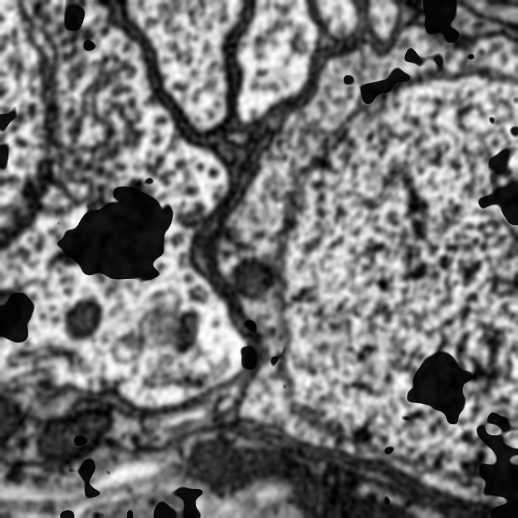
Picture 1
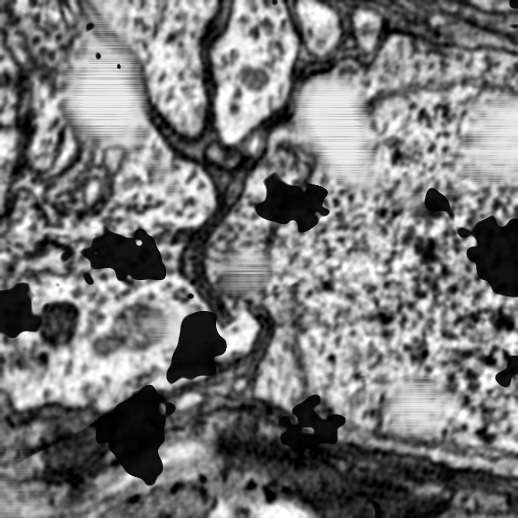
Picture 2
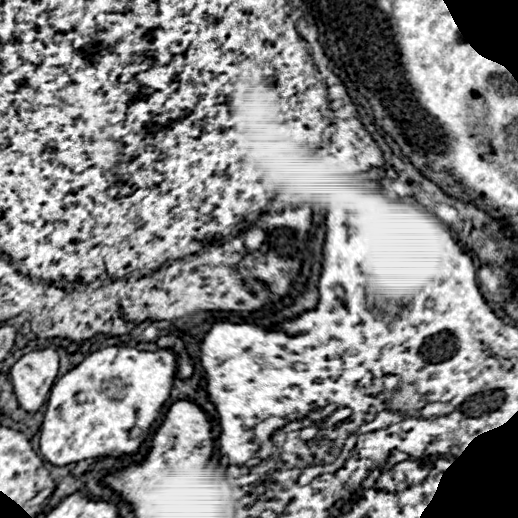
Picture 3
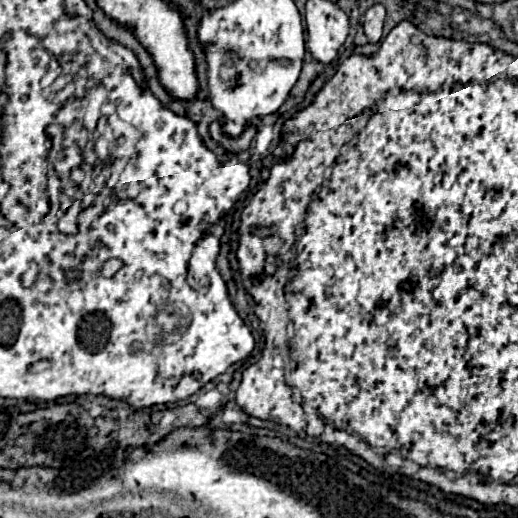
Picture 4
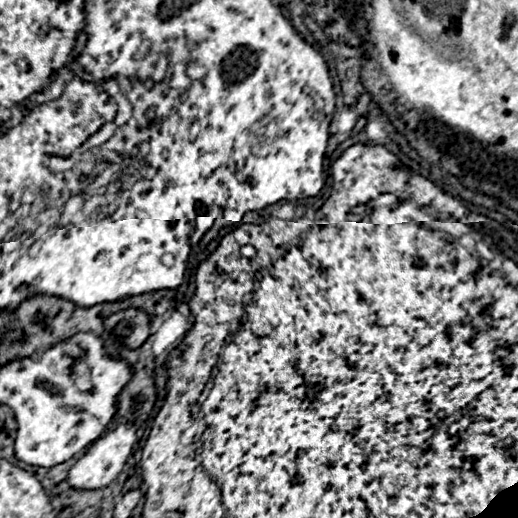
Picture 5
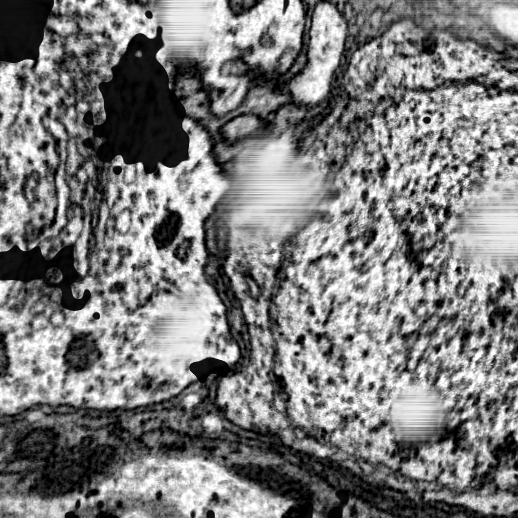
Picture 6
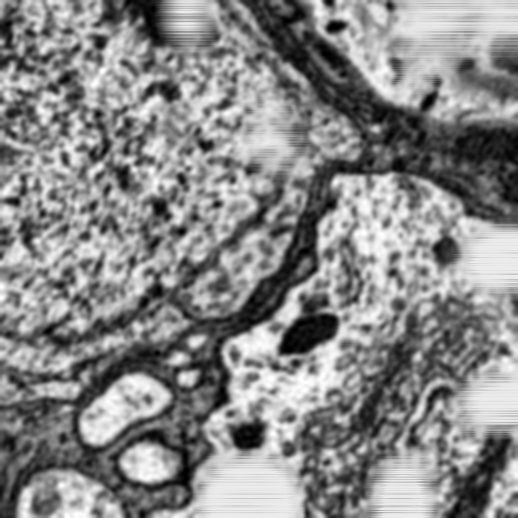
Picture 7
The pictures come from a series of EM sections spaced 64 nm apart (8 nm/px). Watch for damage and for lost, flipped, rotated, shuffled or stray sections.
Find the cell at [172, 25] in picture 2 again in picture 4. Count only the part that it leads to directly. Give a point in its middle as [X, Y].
[160, 28]

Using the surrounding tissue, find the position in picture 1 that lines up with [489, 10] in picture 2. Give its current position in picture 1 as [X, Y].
[499, 0]

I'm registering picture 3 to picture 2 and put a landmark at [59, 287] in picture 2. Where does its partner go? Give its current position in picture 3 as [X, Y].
[408, 376]

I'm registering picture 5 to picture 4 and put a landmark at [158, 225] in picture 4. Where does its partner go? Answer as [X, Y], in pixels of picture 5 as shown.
[186, 187]

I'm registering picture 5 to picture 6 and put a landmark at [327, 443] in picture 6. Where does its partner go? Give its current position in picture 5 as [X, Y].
[453, 217]

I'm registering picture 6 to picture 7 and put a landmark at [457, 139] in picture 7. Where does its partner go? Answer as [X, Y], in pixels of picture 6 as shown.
[119, 455]

